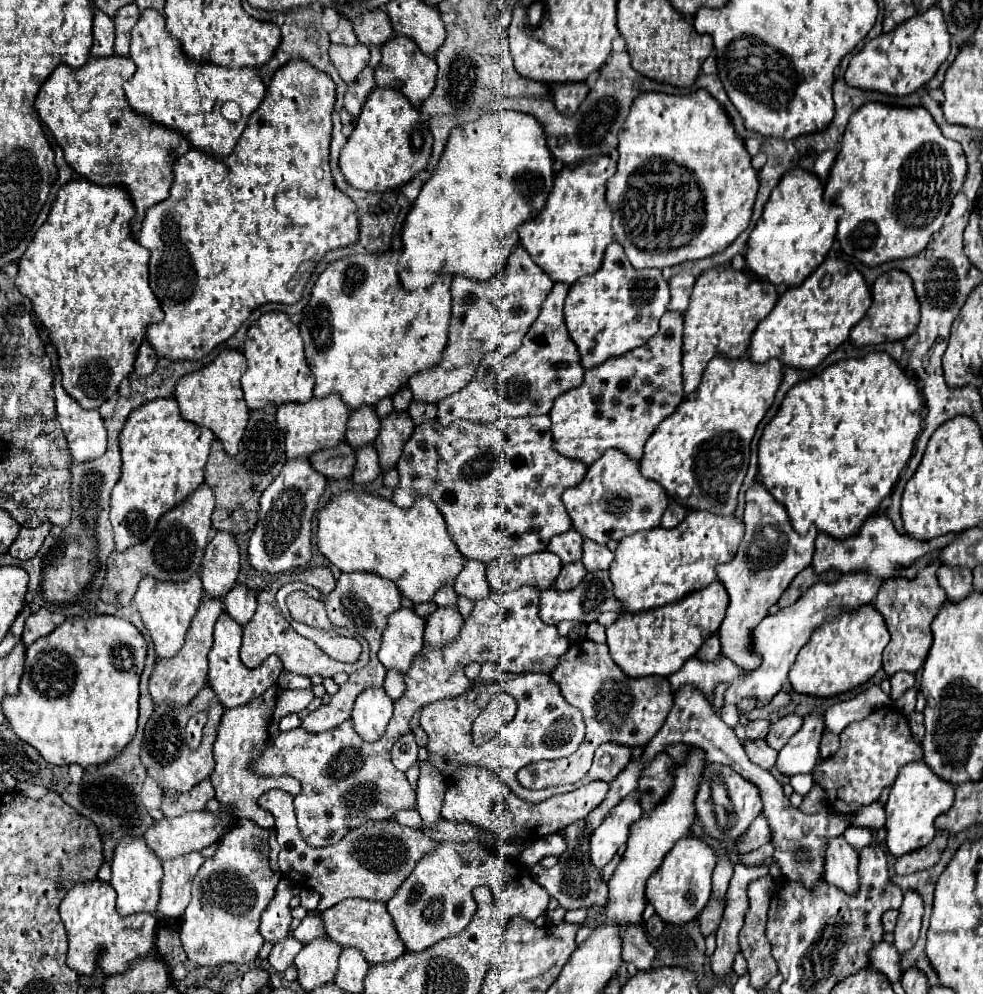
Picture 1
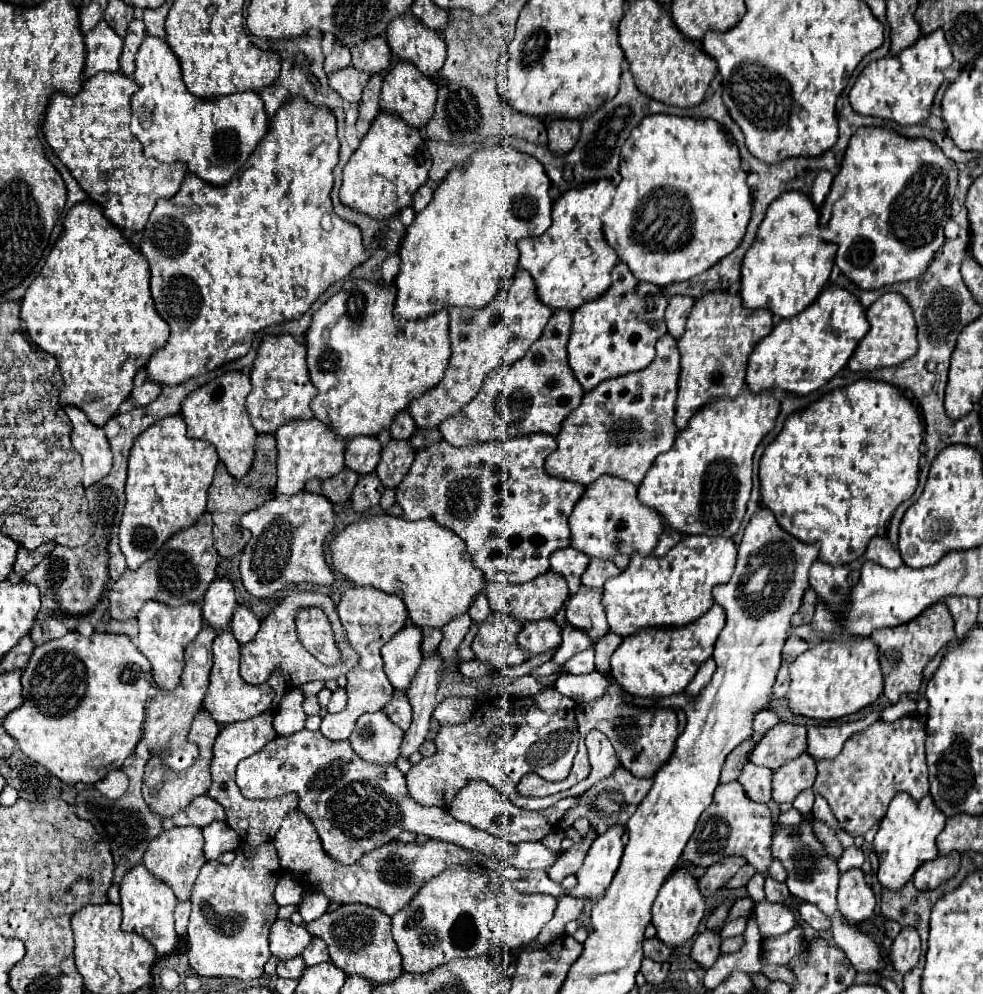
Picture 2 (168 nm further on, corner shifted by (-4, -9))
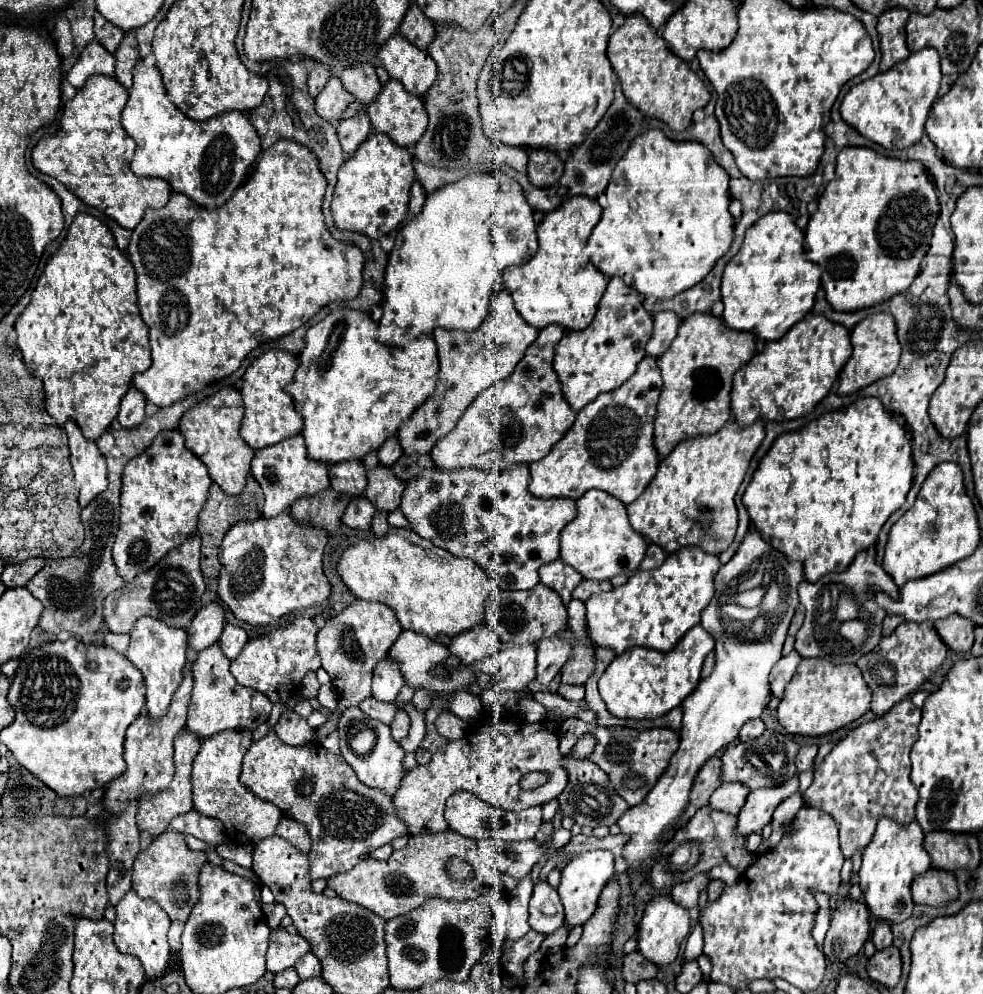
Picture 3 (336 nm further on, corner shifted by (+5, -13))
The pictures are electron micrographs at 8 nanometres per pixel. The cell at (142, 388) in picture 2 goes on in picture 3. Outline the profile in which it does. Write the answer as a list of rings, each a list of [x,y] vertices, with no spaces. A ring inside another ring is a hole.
[[[131,386],[129,392],[121,400],[121,410],[117,416],[119,424],[123,428],[133,428],[133,426],[141,424],[145,418],[145,406],[147,406],[145,394],[139,392],[135,386]]]

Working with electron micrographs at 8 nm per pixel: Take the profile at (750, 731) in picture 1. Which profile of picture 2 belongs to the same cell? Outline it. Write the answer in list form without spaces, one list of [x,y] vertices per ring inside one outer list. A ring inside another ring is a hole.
[[[746,740],[742,746],[734,748],[734,752],[730,752],[730,756],[726,758],[724,766],[722,766],[722,774],[720,774],[720,784],[728,784],[728,782],[734,782],[742,768],[746,766],[748,762],[748,756],[750,756],[750,748],[754,748],[754,742],[752,740]]]

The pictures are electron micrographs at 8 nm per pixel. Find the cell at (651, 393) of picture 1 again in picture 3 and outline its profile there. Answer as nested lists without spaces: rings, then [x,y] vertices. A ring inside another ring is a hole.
[[[645,356],[639,362],[637,372],[621,384],[621,388],[609,392],[613,412],[593,412],[593,408],[581,408],[569,432],[549,450],[545,458],[529,466],[529,492],[541,498],[565,496],[577,500],[587,490],[597,488],[617,496],[623,504],[631,504],[647,488],[659,466],[657,448],[653,444],[653,422],[661,388],[663,380],[657,368],[657,358]]]

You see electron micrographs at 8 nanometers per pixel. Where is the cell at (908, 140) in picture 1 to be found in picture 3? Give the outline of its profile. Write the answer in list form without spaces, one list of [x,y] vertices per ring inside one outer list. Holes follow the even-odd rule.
[[[845,146],[837,156],[835,178],[819,196],[819,208],[805,228],[805,254],[821,268],[827,300],[839,312],[853,312],[905,292],[919,274],[921,260],[929,252],[935,222],[939,218],[933,178],[917,160],[887,158],[873,148]]]

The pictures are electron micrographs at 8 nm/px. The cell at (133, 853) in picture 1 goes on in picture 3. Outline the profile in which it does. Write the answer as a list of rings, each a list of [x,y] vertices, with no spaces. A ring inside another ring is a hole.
[[[127,892],[121,902],[115,906],[117,918],[115,918],[115,946],[123,954],[133,954],[141,960],[147,978],[157,978],[163,974],[167,962],[169,962],[169,942],[167,932],[171,926],[169,916],[165,916],[165,910],[159,908],[155,900],[143,900],[137,896],[137,892]]]

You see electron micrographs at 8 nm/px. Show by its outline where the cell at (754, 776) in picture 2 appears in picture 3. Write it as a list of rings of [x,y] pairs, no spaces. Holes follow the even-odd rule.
[[[721,784],[709,800],[709,806],[715,810],[723,810],[727,814],[737,814],[749,796],[749,788],[745,784]]]

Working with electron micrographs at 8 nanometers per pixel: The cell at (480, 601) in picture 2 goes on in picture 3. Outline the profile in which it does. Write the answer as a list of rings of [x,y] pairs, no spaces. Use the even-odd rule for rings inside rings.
[[[485,622],[473,626],[471,630],[465,630],[465,634],[463,632],[457,634],[449,644],[449,652],[459,660],[463,660],[463,664],[471,664],[475,660],[493,656],[497,654],[499,648],[501,648],[499,636],[491,632],[485,626]]]

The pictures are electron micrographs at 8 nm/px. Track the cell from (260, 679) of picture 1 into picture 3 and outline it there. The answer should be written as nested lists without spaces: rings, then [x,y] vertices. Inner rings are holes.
[[[219,644],[201,650],[193,662],[193,694],[187,716],[187,730],[199,738],[209,738],[221,730],[255,730],[271,714],[271,700],[253,688],[237,684],[229,672],[229,658],[221,652]]]

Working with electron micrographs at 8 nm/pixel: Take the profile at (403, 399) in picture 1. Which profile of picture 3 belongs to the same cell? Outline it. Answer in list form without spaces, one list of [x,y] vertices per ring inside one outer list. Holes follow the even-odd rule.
[[[391,436],[391,438],[385,440],[383,446],[379,448],[379,462],[385,464],[385,466],[391,466],[391,464],[395,464],[395,460],[397,460],[401,454],[403,454],[403,448],[401,448],[397,436]]]

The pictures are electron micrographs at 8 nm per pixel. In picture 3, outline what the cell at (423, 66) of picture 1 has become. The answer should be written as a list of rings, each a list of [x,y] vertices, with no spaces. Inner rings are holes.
[[[393,78],[381,88],[381,92],[377,94],[377,100],[373,100],[373,104],[369,104],[367,114],[371,118],[373,132],[383,132],[383,134],[391,136],[391,140],[395,144],[401,144],[401,146],[415,144],[427,128],[427,112],[425,112],[423,98],[409,96],[409,92],[405,92],[405,86]]]

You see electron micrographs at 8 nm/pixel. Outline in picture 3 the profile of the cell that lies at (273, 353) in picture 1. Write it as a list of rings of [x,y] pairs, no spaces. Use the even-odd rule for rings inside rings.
[[[267,350],[243,374],[241,394],[245,400],[245,418],[241,424],[241,438],[255,450],[281,442],[283,438],[301,432],[301,414],[293,408],[293,396],[287,394],[287,386],[293,382],[293,372],[299,360],[285,350]]]

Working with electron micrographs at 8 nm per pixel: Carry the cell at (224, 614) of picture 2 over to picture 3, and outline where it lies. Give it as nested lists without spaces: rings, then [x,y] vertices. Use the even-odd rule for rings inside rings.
[[[211,602],[211,604],[205,604],[197,616],[193,618],[193,624],[191,628],[187,630],[189,634],[189,646],[195,650],[195,652],[201,652],[205,650],[207,646],[215,644],[223,632],[223,626],[225,626],[225,616],[223,616],[223,606],[217,604],[217,602]]]

